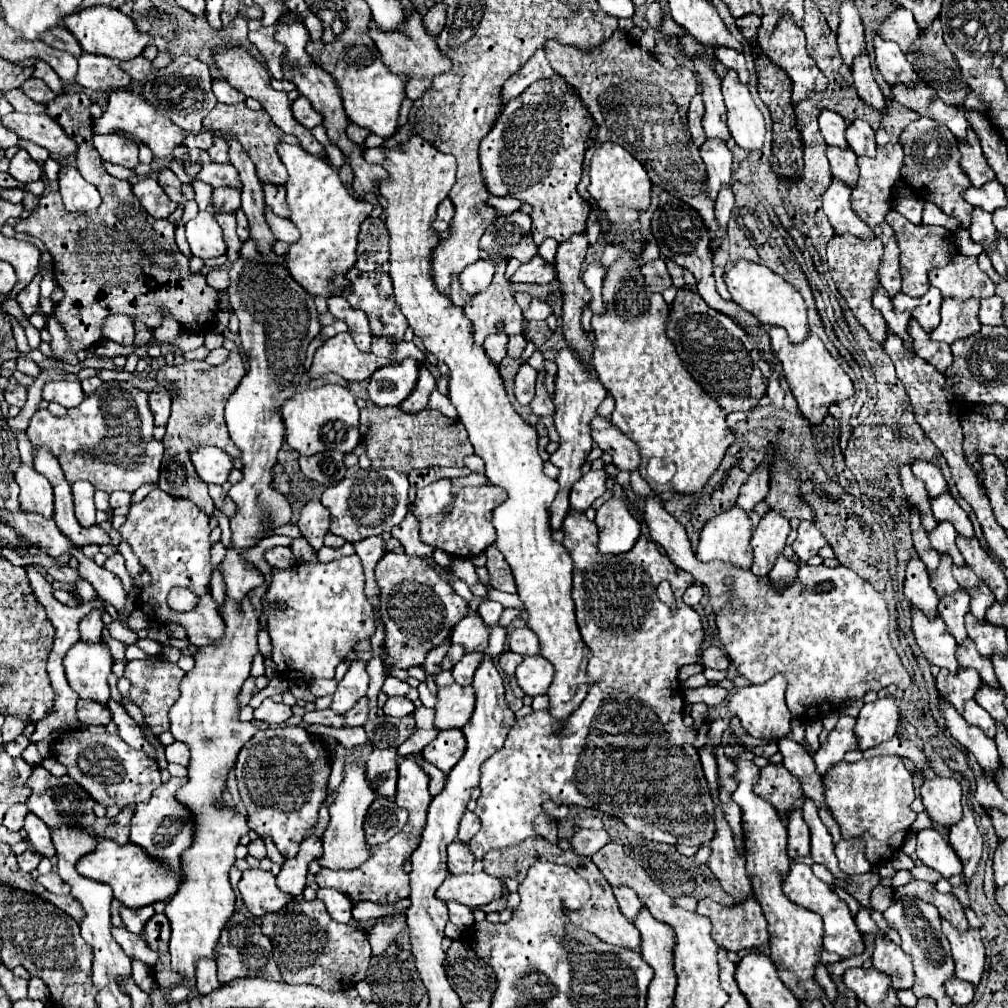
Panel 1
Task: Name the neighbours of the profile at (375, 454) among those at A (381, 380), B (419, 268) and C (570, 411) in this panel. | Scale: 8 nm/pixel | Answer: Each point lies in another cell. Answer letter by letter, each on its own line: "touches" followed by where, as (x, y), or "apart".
A: touches (383, 406)
B: touches (466, 433)
C: apart

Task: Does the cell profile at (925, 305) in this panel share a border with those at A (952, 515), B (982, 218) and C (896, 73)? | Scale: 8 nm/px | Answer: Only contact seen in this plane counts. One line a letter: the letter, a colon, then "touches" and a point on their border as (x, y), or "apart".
A: apart
B: apart
C: apart

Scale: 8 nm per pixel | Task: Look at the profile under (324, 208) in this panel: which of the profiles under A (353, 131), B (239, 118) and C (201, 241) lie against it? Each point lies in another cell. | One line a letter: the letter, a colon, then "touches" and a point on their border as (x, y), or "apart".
A: apart
B: touches (282, 162)
C: apart

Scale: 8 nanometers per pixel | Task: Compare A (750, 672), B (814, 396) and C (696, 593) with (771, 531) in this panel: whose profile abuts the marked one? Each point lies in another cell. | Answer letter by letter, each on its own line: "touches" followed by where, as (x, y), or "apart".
A: touches (755, 574)
B: apart
C: apart

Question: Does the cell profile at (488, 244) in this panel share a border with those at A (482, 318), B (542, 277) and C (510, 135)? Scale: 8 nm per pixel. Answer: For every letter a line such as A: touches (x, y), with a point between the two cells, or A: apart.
A: touches (502, 254)
B: touches (530, 260)
C: touches (531, 231)

